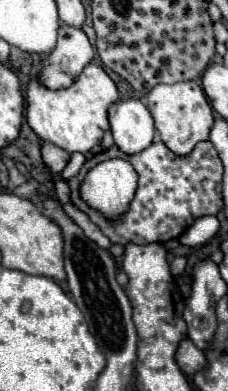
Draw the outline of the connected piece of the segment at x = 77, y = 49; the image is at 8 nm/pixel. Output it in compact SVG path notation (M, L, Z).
M61 25L55 49L41 61L39 83L47 89L65 89L91 61L93 47L83 29Z

